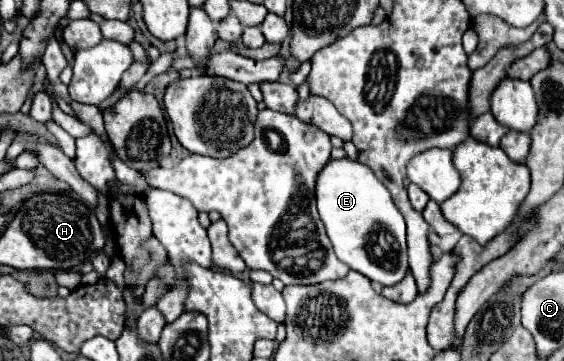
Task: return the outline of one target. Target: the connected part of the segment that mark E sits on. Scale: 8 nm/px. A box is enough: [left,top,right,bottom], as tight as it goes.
[315,158,409,286]

